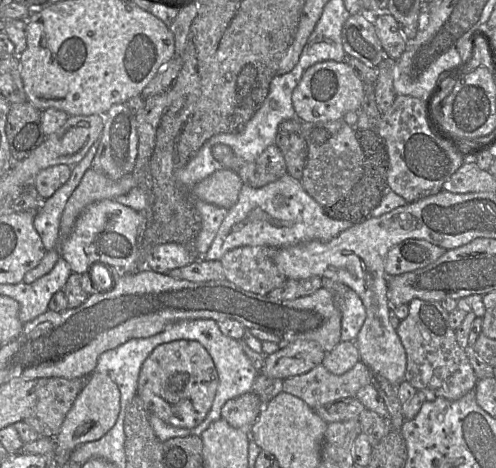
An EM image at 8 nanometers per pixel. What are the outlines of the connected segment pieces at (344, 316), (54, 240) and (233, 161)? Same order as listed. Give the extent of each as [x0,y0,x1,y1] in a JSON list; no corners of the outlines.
[[322,278,366,341],[34,140,99,251],[213,143,288,188]]

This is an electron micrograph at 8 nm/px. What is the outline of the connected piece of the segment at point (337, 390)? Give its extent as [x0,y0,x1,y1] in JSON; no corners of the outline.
[283,361,373,409]

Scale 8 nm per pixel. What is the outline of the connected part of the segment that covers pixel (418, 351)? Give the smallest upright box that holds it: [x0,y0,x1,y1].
[396,299,478,400]

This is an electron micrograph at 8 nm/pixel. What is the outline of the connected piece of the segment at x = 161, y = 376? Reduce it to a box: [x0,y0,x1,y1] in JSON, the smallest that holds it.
[137,340,218,429]

